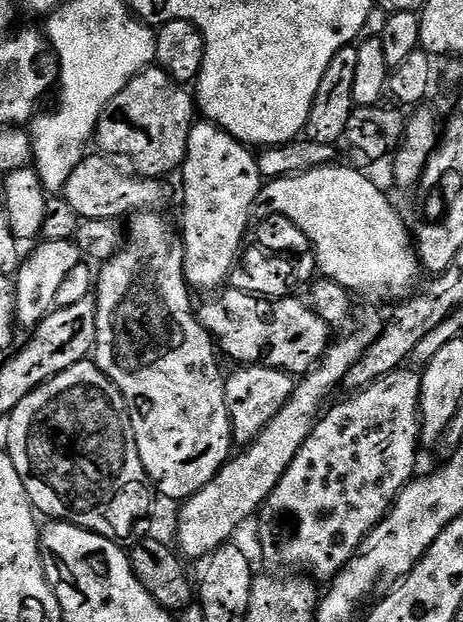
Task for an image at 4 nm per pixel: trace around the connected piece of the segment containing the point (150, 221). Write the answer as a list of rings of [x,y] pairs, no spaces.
[[[140,211],[135,214],[127,222],[126,225],[126,236],[124,239],[124,244],[121,245],[120,250],[116,252],[108,261],[103,262],[99,266],[98,276],[94,281],[94,296],[96,299],[96,348],[94,350],[94,364],[100,368],[106,376],[120,388],[120,394],[123,395],[124,400],[128,403],[128,414],[130,415],[130,423],[132,424],[132,430],[134,431],[134,439],[138,443],[138,455],[142,459],[142,467],[146,471],[148,480],[152,482],[155,492],[160,493],[164,497],[169,497],[170,500],[176,501],[175,503],[183,503],[188,500],[188,498],[193,497],[198,491],[202,491],[202,487],[206,487],[206,483],[210,483],[214,478],[216,478],[216,473],[222,466],[224,466],[228,460],[233,456],[234,453],[234,442],[232,439],[232,420],[228,414],[228,408],[226,407],[226,395],[224,394],[224,378],[225,374],[220,373],[220,365],[216,362],[216,357],[218,358],[218,346],[215,341],[212,340],[212,335],[206,331],[206,327],[200,321],[199,316],[194,312],[194,305],[192,309],[192,297],[193,294],[190,292],[190,286],[187,279],[184,277],[184,242],[182,240],[181,234],[176,233],[172,230],[172,225],[163,217],[163,212],[160,211]]]

